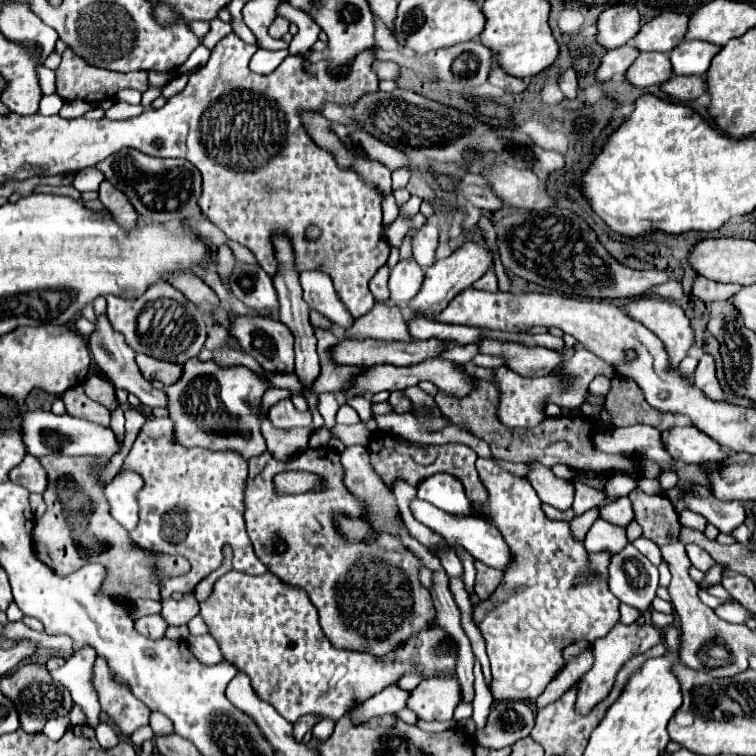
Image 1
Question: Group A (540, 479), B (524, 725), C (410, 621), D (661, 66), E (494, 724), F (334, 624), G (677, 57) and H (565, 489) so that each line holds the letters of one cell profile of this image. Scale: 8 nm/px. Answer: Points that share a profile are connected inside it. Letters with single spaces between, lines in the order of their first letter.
A H
B E
C F
D
G

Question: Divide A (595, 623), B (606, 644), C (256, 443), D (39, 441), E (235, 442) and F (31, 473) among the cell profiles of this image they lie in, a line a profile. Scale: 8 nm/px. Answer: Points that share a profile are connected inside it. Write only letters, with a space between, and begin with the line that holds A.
A
B
C E
D
F

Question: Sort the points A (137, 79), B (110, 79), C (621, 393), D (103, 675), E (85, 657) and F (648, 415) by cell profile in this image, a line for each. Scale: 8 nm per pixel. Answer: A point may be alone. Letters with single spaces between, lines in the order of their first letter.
A B
C F
D
E

